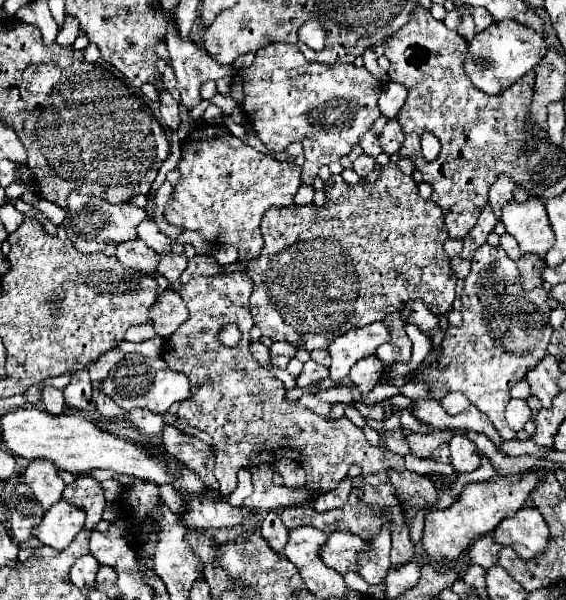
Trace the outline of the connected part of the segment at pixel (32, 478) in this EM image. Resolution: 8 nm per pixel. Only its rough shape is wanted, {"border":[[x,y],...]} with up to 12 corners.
{"border":[[29,464],[25,482],[45,510],[63,496],[65,482],[53,464]]}

